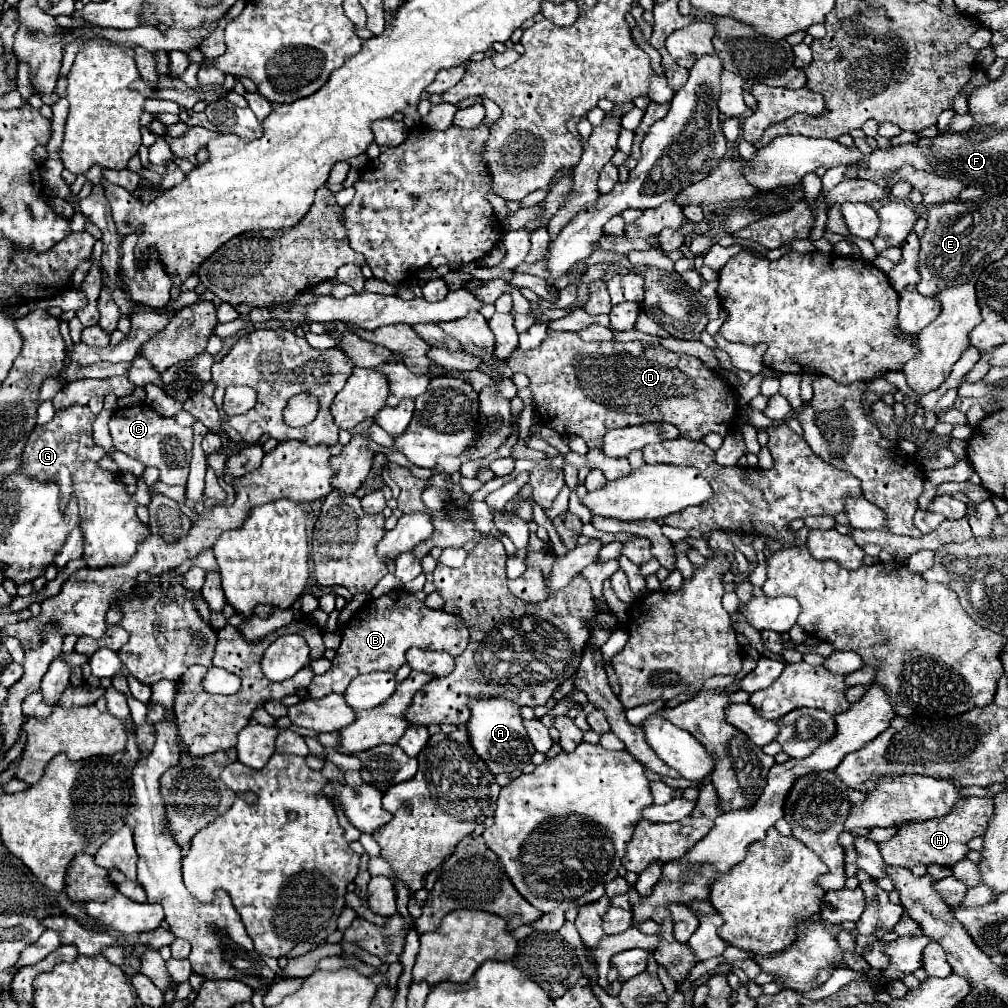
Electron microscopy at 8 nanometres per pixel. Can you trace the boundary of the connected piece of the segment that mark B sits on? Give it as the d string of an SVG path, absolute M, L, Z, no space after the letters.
M391 591L379 599L371 599L361 607L361 613L355 615L341 633L341 645L331 661L331 669L323 675L315 675L309 685L309 697L321 699L329 693L345 693L347 685L363 673L371 671L389 671L397 673L397 669L405 663L405 653L411 647L449 651L453 657L465 651L469 645L469 629L461 617L445 611L431 609L423 605L423 601L415 599L409 591Z

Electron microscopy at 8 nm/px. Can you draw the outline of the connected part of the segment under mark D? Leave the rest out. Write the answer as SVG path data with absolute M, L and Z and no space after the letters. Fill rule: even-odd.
M549 329L537 349L515 349L507 365L529 377L541 423L561 435L583 437L587 447L601 449L607 429L649 421L669 421L689 439L703 439L707 433L725 437L735 423L731 385L697 357L667 351L663 345L645 349L639 341L585 343L577 333Z

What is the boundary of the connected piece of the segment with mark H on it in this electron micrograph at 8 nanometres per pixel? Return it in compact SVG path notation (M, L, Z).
M965 797L957 801L957 805L951 809L949 815L941 819L929 819L929 821L909 821L897 825L897 833L889 839L879 843L881 855L887 865L893 867L913 867L913 865L943 865L943 867L953 867L955 863L963 861L967 857L969 841L977 835L983 835L989 821L993 817L993 799L985 797Z

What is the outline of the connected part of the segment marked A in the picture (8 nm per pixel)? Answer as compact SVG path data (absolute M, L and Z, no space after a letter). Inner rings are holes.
M491 697L491 699L481 699L481 701L471 701L469 707L471 707L471 719L467 723L469 739L471 739L477 755L487 763L487 767L493 775L521 771L525 765L531 763L535 749L525 733L523 717L521 717L519 705L515 701Z

